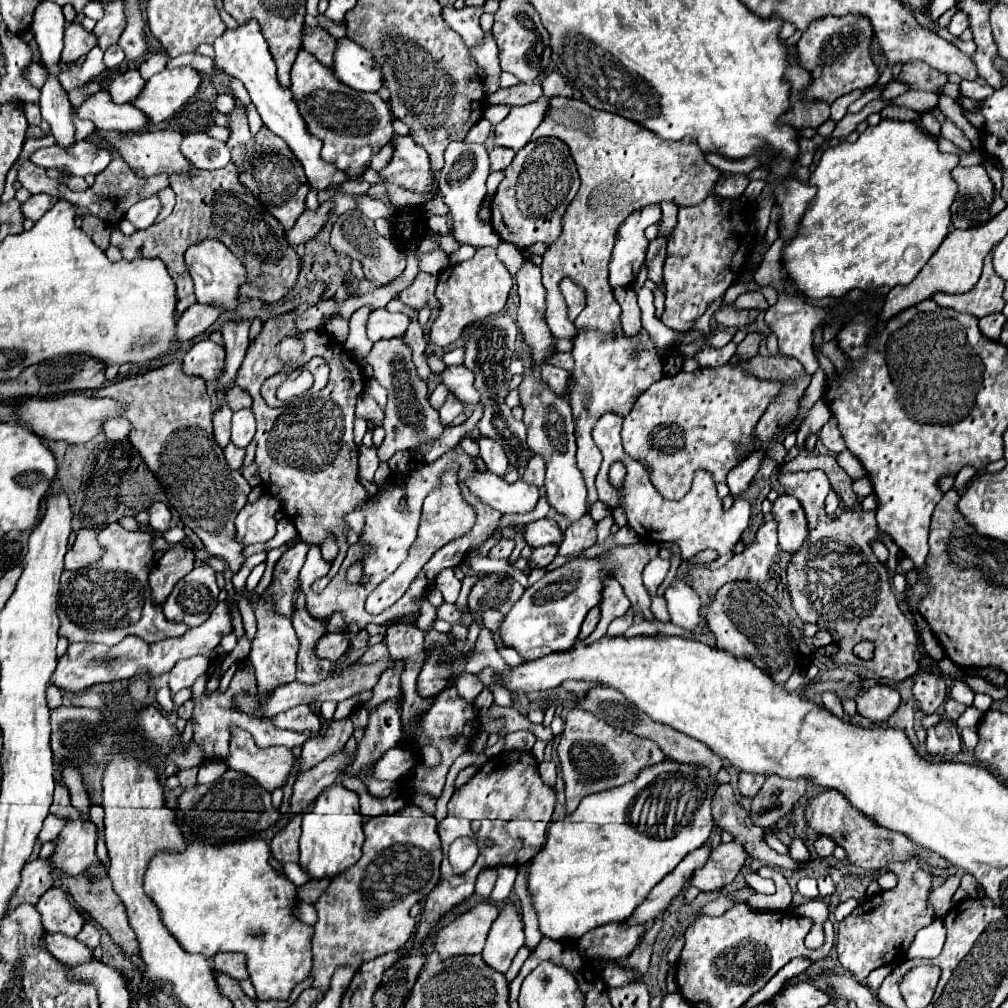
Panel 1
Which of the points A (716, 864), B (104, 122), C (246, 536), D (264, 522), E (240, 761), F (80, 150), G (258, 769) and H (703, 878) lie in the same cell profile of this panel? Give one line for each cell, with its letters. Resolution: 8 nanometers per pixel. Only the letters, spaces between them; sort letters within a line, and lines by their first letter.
A H
B
C D
E G
F

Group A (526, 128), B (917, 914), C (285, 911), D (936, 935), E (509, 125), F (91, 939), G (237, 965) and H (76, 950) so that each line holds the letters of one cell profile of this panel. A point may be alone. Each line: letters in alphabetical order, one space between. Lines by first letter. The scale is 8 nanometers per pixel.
A E
B
C
D
F
G
H

